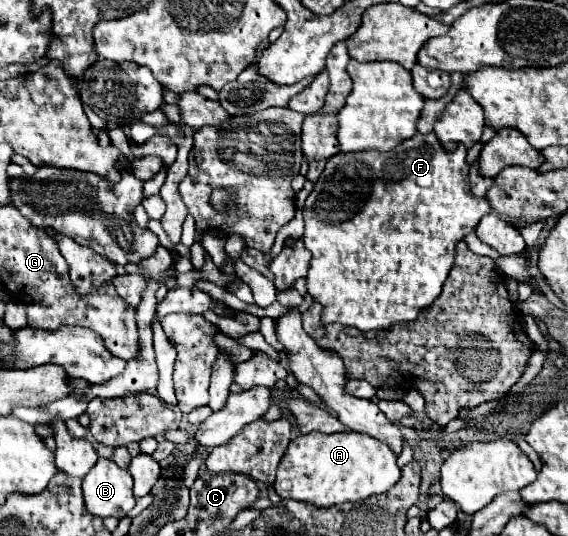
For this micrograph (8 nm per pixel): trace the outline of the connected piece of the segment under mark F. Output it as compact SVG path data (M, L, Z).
M433 133L429 135L415 135L407 141L401 141L391 153L339 153L327 161L325 171L321 173L319 181L315 183L311 195L305 201L303 207L303 219L305 219L305 235L303 235L303 245L311 253L309 261L309 273L307 273L307 291L313 297L313 301L321 303L321 325L329 323L339 323L345 327L357 327L361 331L389 331L397 323L407 323L417 319L419 311L427 309L431 301L435 301L441 293L443 281L447 279L451 265L455 261L455 245L475 229L475 225L481 221L483 215L491 213L491 207L487 205L487 199L479 199L469 191L469 165L465 161L467 149L459 145L453 153L447 153L437 137Z

